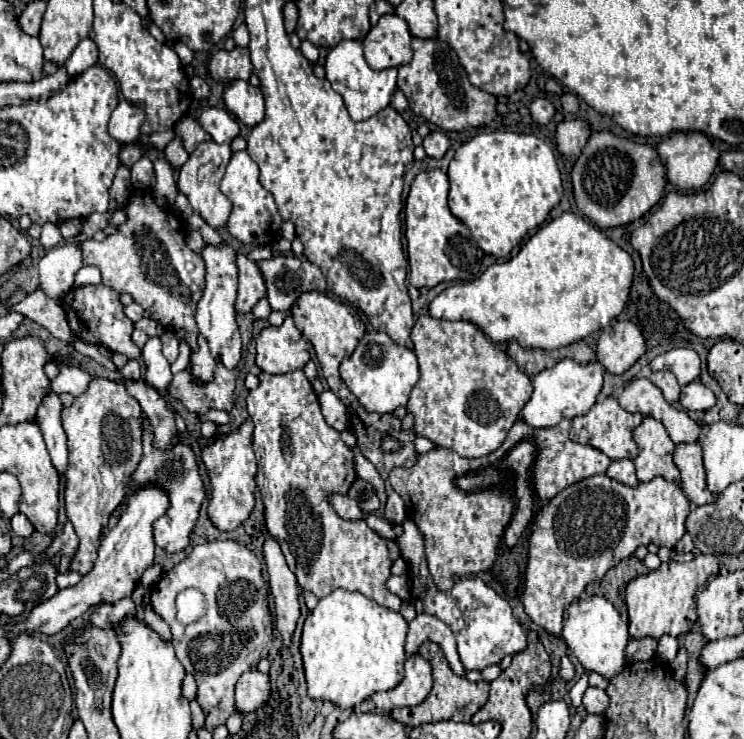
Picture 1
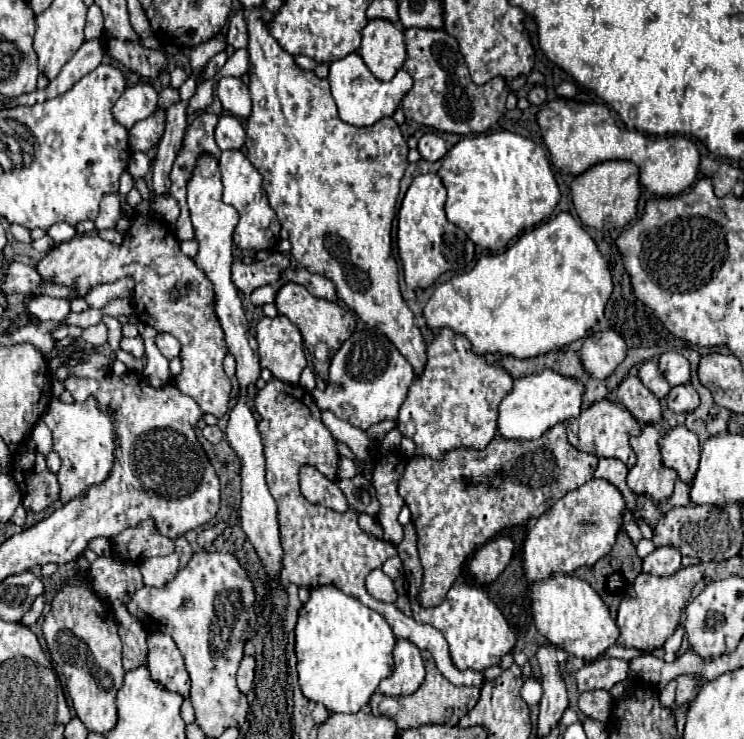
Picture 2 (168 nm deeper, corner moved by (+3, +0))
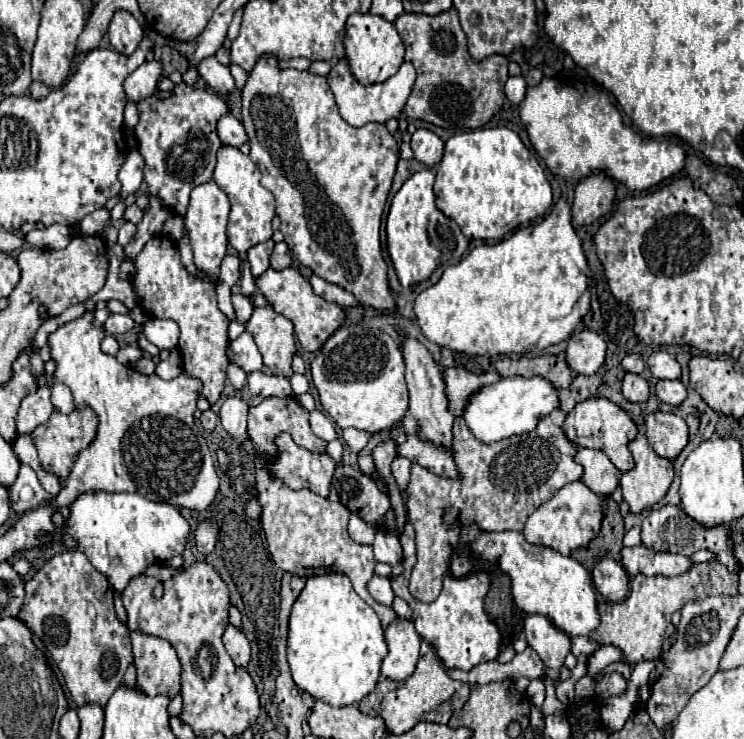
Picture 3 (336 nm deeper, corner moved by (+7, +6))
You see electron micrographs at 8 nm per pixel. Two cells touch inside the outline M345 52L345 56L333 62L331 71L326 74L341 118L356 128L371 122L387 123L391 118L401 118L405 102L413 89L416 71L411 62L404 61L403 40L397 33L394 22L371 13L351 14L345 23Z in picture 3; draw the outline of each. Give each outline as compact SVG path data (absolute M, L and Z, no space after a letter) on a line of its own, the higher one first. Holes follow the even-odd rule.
M355 13L345 23L345 56L353 76L363 85L385 82L403 65L405 48L394 22L371 13Z
M347 58L333 62L326 80L333 92L339 115L347 124L359 128L371 122L387 123L391 118L401 118L402 110L411 95L416 79L415 67L411 62L404 61L399 71L387 78L385 82L363 85L353 76Z

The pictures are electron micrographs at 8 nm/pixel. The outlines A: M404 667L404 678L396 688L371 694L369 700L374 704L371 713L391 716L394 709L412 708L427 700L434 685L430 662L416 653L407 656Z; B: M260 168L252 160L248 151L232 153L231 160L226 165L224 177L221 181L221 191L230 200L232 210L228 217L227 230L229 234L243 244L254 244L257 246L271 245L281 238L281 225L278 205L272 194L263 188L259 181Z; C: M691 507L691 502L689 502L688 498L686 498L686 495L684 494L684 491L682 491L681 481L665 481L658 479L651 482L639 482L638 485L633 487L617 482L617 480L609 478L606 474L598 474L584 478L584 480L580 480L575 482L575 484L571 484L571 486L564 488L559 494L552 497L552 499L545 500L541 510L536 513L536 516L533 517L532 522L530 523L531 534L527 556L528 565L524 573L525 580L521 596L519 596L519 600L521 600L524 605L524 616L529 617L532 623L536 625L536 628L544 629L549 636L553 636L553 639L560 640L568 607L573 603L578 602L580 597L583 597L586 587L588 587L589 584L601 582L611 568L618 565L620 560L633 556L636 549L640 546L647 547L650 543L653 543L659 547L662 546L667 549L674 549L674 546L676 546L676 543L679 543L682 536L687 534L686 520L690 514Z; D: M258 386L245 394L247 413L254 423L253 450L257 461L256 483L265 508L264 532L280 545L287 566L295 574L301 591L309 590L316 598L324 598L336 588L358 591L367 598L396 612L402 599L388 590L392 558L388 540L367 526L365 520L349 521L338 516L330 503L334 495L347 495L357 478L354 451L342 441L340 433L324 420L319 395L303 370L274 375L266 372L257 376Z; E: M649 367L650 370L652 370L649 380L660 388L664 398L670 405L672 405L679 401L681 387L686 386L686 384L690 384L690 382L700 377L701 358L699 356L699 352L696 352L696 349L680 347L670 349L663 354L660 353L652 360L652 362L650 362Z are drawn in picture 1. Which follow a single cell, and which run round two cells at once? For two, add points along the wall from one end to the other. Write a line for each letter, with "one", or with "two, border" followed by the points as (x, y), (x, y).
A: one
B: one
C: one
D: one
E: two, border (652, 373), (668, 369), (681, 386)

